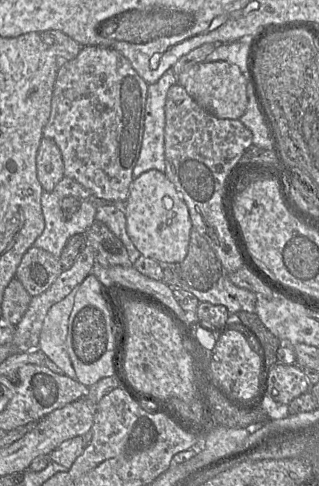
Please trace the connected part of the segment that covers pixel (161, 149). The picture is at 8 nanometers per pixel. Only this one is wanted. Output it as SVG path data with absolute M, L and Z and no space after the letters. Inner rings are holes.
M172 70L148 85L145 124L139 158L133 169L134 179L149 170L165 172L165 104L168 90L177 84Z

